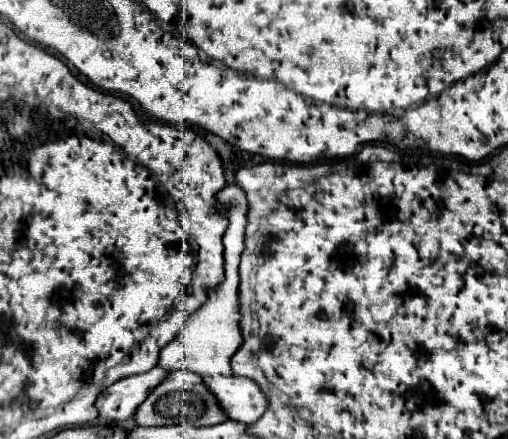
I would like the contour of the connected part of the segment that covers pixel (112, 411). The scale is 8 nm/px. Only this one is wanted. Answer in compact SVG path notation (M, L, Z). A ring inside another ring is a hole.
M156 365L146 373L124 377L114 385L106 387L106 391L102 391L102 395L96 401L96 407L100 411L100 421L122 423L124 419L134 417L136 409L166 377L168 377L168 369Z

